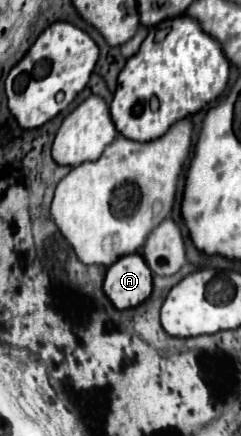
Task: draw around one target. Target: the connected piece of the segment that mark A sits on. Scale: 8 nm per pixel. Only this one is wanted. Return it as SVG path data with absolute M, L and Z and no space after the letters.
M124 255L108 271L104 293L116 309L132 309L152 293L152 271L142 255Z

